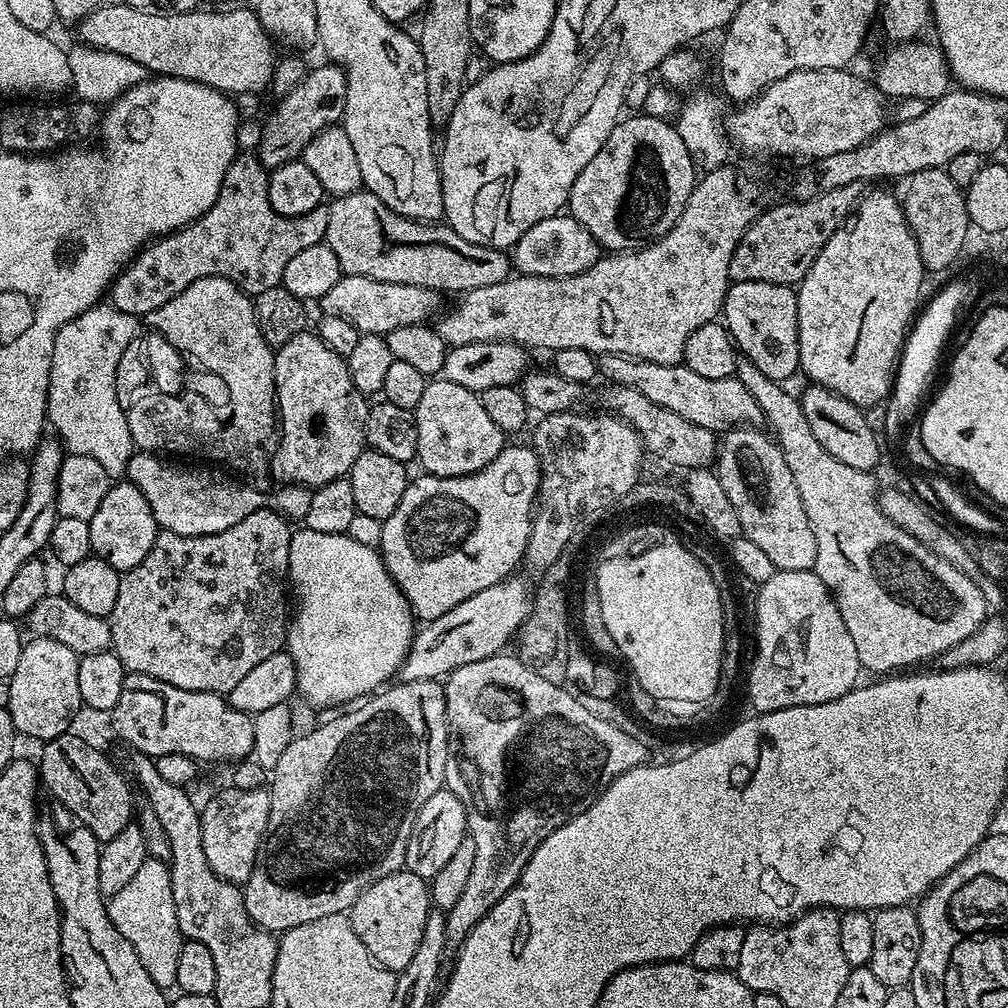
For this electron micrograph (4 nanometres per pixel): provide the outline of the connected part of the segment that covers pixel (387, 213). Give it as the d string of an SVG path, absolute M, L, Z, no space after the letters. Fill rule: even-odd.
M351 192L335 197L331 203L327 205L330 219L323 243L334 250L345 276L402 282L406 286L433 288L441 294L463 294L482 286L497 285L511 275L511 259L503 249L466 242L444 222L406 218L390 210L373 192Z

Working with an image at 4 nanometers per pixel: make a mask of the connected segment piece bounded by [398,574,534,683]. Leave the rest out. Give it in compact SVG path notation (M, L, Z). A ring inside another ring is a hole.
M513 574L494 586L486 586L486 590L478 590L466 602L458 602L454 610L446 610L446 614L427 621L412 637L412 649L400 667L399 679L403 683L439 681L462 666L470 666L470 662L501 655L507 649L504 647L513 643L534 603L533 589L528 589L527 582L518 577Z

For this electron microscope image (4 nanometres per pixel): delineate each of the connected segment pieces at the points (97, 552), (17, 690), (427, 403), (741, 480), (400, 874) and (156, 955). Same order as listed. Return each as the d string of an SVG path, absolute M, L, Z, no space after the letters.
M116 482L109 487L106 498L102 498L102 506L94 510L94 518L88 521L88 525L92 555L110 562L110 566L114 566L114 570L121 574L138 566L138 562L150 554L158 535L158 525L150 510L150 502L146 502L142 490L127 482Z
M41 636L29 639L20 649L18 666L14 674L7 679L10 686L10 702L7 710L12 719L12 726L21 737L29 736L32 740L47 742L57 740L58 737L65 735L72 724L72 719L76 716L76 711L81 711L80 691L78 690L78 666L80 657L70 646L62 646L62 642L54 642L50 638Z
M443 378L428 380L422 399L414 409L418 463L430 476L469 476L482 470L506 446L506 433L486 415L479 395L458 382Z
M741 426L723 433L714 471L720 477L722 490L726 490L731 504L738 510L741 533L768 555L777 570L813 571L818 546L802 498L798 498L794 474L790 474L779 444L767 431L760 430L756 426Z
M401 870L374 882L354 902L350 919L354 934L362 938L362 946L383 968L400 972L414 958L418 942L422 942L422 929L430 911L430 888L425 880L413 872Z
M147 859L143 866L130 878L130 883L122 886L118 894L107 901L108 917L114 926L134 946L142 966L154 978L160 988L171 989L178 974L178 954L182 937L178 926L178 914L174 914L174 894L170 886L170 874L165 861Z

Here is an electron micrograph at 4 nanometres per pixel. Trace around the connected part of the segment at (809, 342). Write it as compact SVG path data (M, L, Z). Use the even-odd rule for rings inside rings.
M872 192L861 199L856 205L850 219L845 223L844 227L838 229L835 234L828 239L826 246L818 254L818 258L814 262L814 266L810 266L810 270L804 275L804 279L800 281L795 289L796 301L798 302L798 346L800 347L800 367L801 373L805 372L809 376L813 385L830 390L834 394L838 394L842 398L846 398L850 402L854 402L862 410L874 408L883 405L889 399L890 393L893 391L894 377L897 373L897 365L900 363L901 351L905 344L905 337L908 335L917 315L918 309L921 307L920 287L924 284L924 276L926 277L926 269L922 258L918 254L918 242L914 238L914 234L908 228L908 223L904 217L904 209L901 201L896 200L888 192Z

